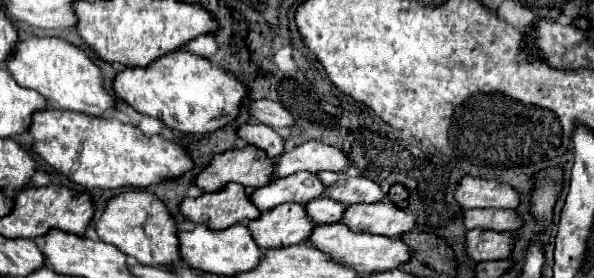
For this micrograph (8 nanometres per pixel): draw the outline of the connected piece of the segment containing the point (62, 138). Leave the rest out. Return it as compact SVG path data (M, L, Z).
M46 109L32 117L32 129L28 135L34 139L34 151L54 169L64 173L76 185L84 189L142 189L150 185L158 185L162 181L178 179L194 167L192 157L180 143L172 143L160 135L144 135L138 127L126 125L118 119L110 117L90 117L84 113L60 111L60 109Z

